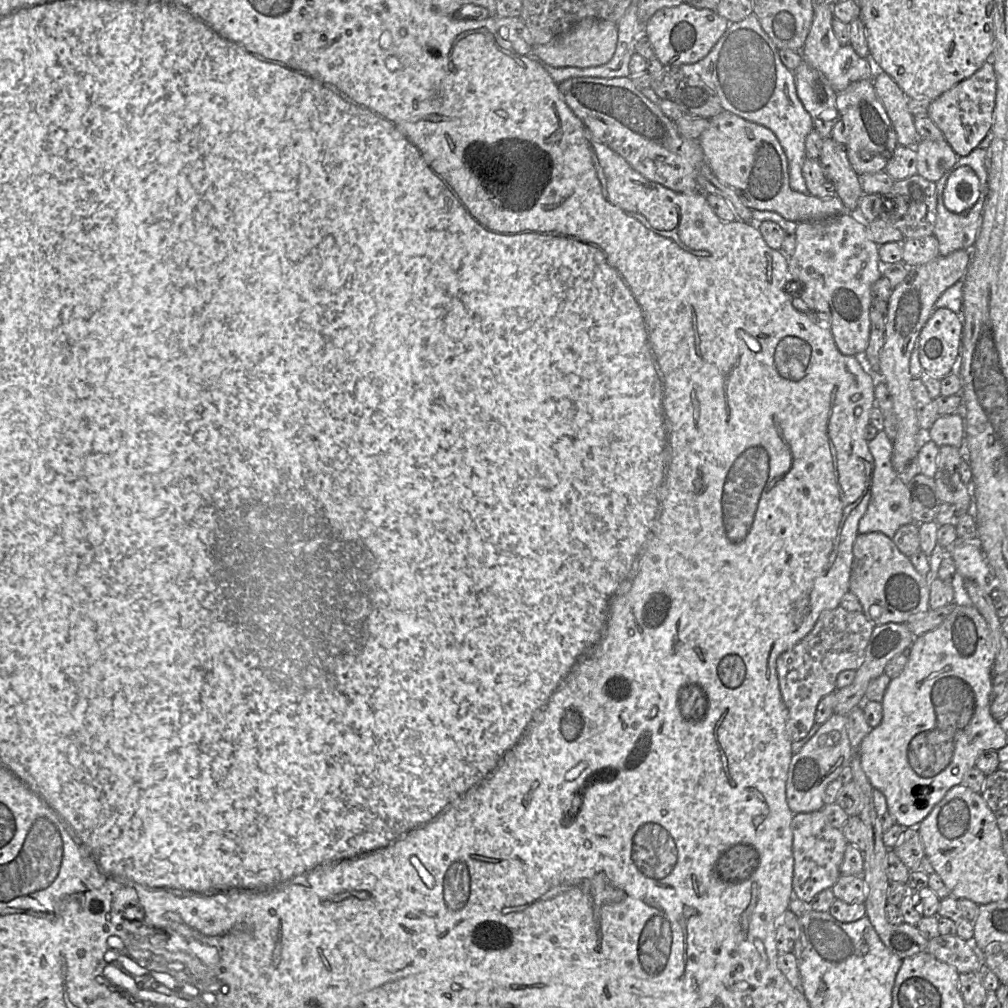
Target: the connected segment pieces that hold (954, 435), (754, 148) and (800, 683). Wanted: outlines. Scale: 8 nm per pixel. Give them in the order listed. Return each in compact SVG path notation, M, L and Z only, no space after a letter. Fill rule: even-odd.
M961 412L939 415L928 432L923 433L938 447L950 445L965 448L964 418Z
M722 111L709 119L708 127L697 140L704 153L705 163L718 180L731 188L751 210L773 211L796 223L823 219L846 211L837 195L819 198L790 187L786 154L775 134L765 126Z
M839 606L822 613L813 629L777 658L780 693L788 709L787 733L792 742L807 735L815 723L818 703L837 690L838 674L845 670L856 671L862 665L874 627L863 612L850 612Z

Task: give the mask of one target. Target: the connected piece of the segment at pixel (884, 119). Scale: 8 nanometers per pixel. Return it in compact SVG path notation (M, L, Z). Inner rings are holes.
M867 79L853 82L843 91L837 92L836 108L838 111L838 120L832 128L831 136L836 142L843 145L848 160L855 172L858 175L863 175L885 171L885 167L899 143L894 126L875 92L872 80Z

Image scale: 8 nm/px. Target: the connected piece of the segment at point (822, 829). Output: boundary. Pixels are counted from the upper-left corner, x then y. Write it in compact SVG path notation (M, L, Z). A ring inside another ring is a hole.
M820 811L795 814L793 832L793 896L811 903L821 891L832 888L841 875L840 866L848 845L842 831L830 825Z

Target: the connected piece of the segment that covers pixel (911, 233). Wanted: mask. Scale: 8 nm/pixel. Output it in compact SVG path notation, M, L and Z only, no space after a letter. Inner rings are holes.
M916 173L895 181L890 191L880 196L883 204L879 217L900 230L905 239L933 234L938 203L935 182ZM896 196L902 196L907 203L907 212L902 217L894 217L889 211Z

